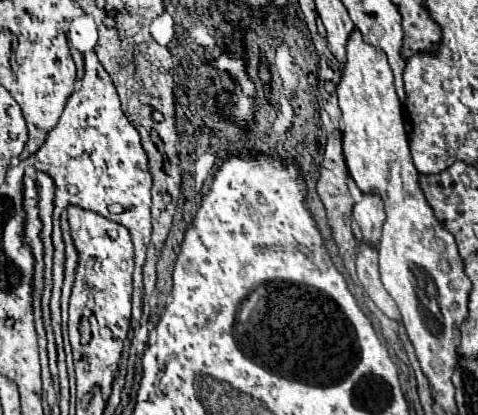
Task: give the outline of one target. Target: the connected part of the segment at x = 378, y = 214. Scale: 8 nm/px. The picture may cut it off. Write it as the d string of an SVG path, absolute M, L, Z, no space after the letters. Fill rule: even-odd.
M364 194L362 202L354 206L354 220L362 238L372 246L378 246L384 224L384 202L380 200L380 196Z

